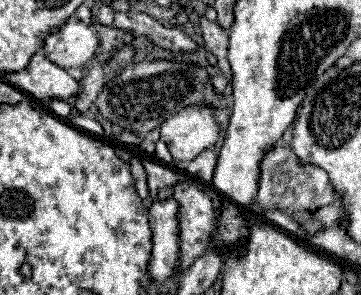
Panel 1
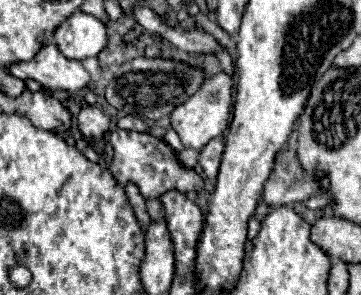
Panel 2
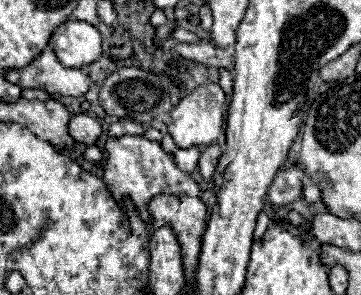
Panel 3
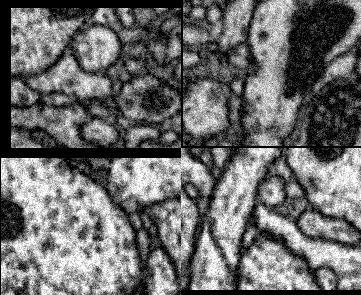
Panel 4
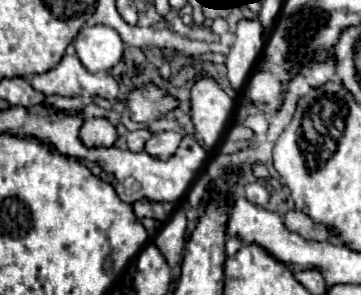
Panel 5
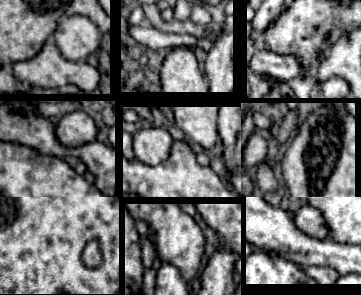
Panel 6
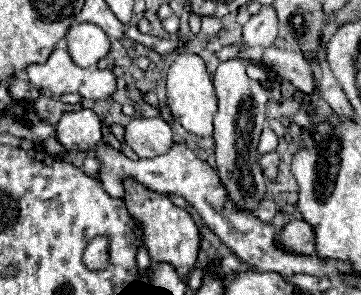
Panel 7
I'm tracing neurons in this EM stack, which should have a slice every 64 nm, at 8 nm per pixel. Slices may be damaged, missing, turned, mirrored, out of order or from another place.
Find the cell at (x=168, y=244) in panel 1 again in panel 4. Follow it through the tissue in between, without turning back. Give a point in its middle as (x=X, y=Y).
(x=161, y=290)

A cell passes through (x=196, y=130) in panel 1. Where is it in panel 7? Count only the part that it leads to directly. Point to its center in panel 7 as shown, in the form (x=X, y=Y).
(x=193, y=102)

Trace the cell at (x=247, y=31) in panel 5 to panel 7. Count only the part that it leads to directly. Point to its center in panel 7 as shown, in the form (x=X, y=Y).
(x=241, y=118)

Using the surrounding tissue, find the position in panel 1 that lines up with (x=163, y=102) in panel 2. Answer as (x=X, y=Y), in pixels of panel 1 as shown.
(x=155, y=114)

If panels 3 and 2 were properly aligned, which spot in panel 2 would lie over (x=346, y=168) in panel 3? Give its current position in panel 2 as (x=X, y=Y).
(x=339, y=173)

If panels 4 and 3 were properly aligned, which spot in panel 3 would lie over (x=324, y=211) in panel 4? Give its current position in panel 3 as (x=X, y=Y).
(x=331, y=212)

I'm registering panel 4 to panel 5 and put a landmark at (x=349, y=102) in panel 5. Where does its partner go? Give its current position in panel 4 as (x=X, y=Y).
(x=359, y=105)

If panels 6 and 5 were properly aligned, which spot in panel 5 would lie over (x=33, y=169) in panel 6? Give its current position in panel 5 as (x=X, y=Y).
(x=47, y=172)

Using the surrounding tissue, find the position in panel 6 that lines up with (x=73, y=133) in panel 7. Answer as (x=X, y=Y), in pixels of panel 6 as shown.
(x=67, y=135)

